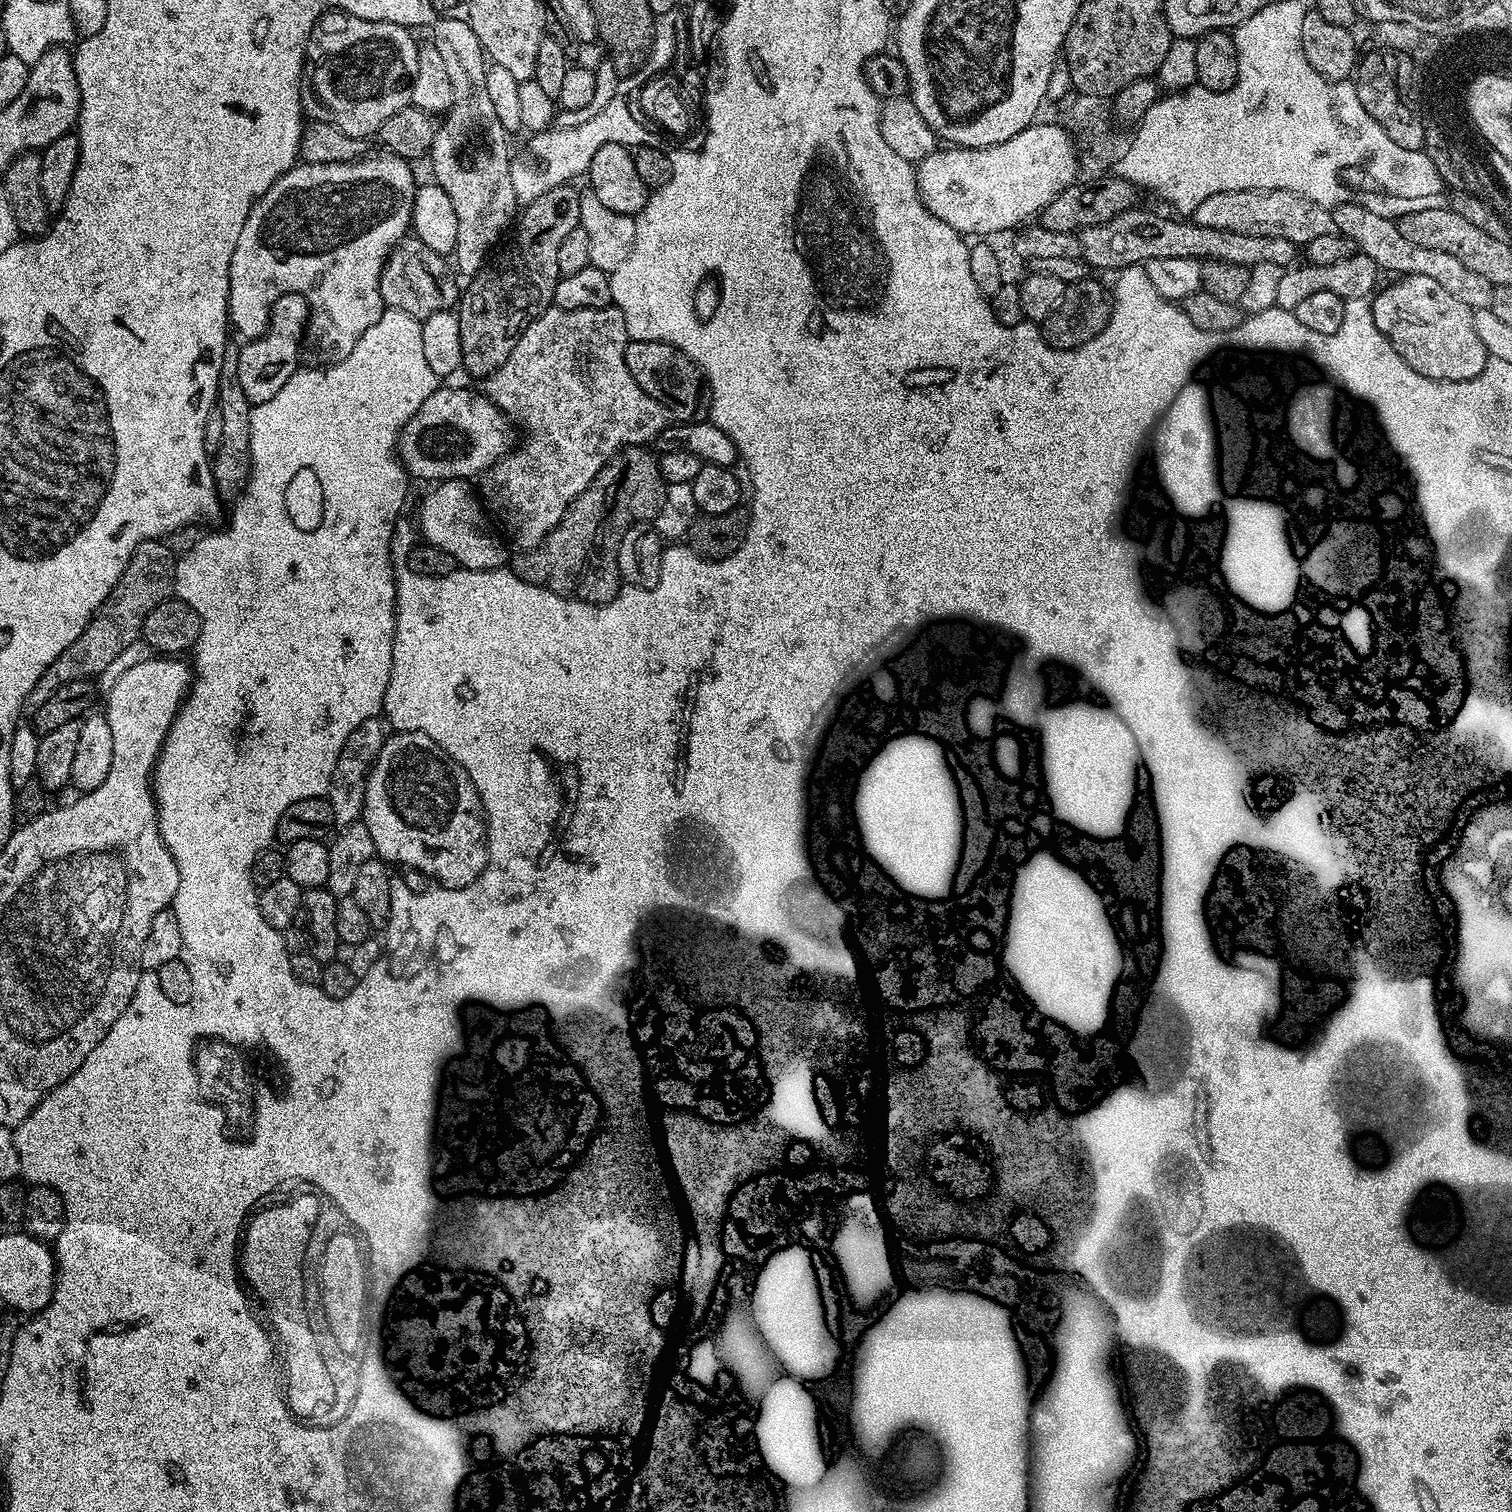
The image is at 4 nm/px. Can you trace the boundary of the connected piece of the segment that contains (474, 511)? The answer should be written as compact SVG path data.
M441 480L429 487L432 489L420 504L420 532L424 535L421 537L438 546L438 550L446 550L446 554L452 555L461 568L479 572L503 569L505 541L500 541L496 537L497 529L488 525L485 505L477 489L470 485L468 480Z

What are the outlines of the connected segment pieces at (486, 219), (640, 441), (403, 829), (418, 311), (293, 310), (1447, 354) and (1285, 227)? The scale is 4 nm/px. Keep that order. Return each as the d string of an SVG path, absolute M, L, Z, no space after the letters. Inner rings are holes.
M444 16L433 23L433 30L430 38L437 47L438 54L442 55L445 60L445 69L449 75L450 86L454 87L454 93L451 99L452 104L444 116L446 120L441 121L437 127L428 160L432 162L435 183L439 184L450 196L458 218L458 240L453 253L455 269L461 275L464 273L465 276L473 276L485 267L488 252L497 242L506 226L513 223L518 212L514 184L510 177L512 154L508 152L506 142L508 134L505 126L498 120L494 102L491 101L490 94L487 92L488 60L484 54L484 47L478 41L473 27L470 26L466 18L450 19Z
M553 306L547 308L538 318L534 318L530 322L530 326L526 326L522 338L518 338L518 346L514 346L514 350L510 350L510 358L506 358L506 362L502 362L502 366L498 370L494 370L494 374L490 374L483 381L482 388L488 399L504 411L504 415L512 421L513 425L520 427L521 424L524 427L524 441L521 444L519 441L518 446L513 447L508 455L483 473L482 479L479 481L481 484L478 484L478 492L487 511L493 517L496 515L500 519L499 527L501 529L504 527L508 531L507 539L509 541L512 539L517 544L517 549L527 550L539 546L546 538L546 534L550 534L550 530L554 530L558 526L558 522L566 514L570 502L574 502L574 498L578 498L578 494L582 494L582 490L586 490L586 486L590 486L590 482L594 482L594 478L600 473L602 466L606 466L606 462L610 462L610 458L620 449L651 445L651 440L653 443L668 429L668 425L673 423L674 417L670 409L662 402L650 398L650 394L646 394L646 390L642 390L642 386L638 386L638 382L634 382L630 370L626 370L626 346L629 339L628 323L626 318L622 318L619 307L566 310Z
M393 731L385 739L378 758L372 763L372 769L366 782L366 798L364 799L364 814L362 822L370 830L370 838L374 838L376 856L389 865L405 864L408 868L417 868L424 876L433 876L437 885L445 888L465 888L470 886L484 873L484 867L488 865L488 821L484 815L484 807L480 801L478 790L474 782L469 778L468 772L462 765L450 759L443 750L422 732L398 732Z
M409 234L394 245L384 264L380 293L388 308L402 310L415 320L423 322L435 312L457 307L462 288L461 285L456 285L456 278L458 276L453 265L445 257L435 253L415 234Z
M282 294L272 303L272 309L270 310L270 318L268 319L268 329L261 336L257 336L254 340L249 340L243 346L244 349L239 349L236 352L236 369L238 370L238 386L242 386L242 394L246 394L249 404L255 406L262 402L270 402L270 398L274 398L274 394L278 394L278 390L282 390L282 386L286 386L286 382L290 382L290 378L301 367L302 361L302 345L304 343L304 334L308 331L308 303L306 298L302 294Z
M1405 276L1397 281L1397 284L1392 284L1389 288L1381 287L1371 297L1372 313L1378 330L1382 330L1382 334L1392 343L1397 354L1410 367L1418 370L1418 374L1431 380L1475 380L1478 374L1484 372L1490 357L1486 346L1482 346L1482 338L1478 338L1478 330L1474 330L1473 309L1468 308L1466 302L1454 298L1450 290L1438 286L1434 278Z
M1225 188L1218 194L1210 194L1206 202L1195 205L1191 212L1191 219L1198 226L1234 234L1284 238L1298 246L1310 243L1319 235L1337 231L1331 211L1324 204L1314 203L1297 192L1277 188Z

